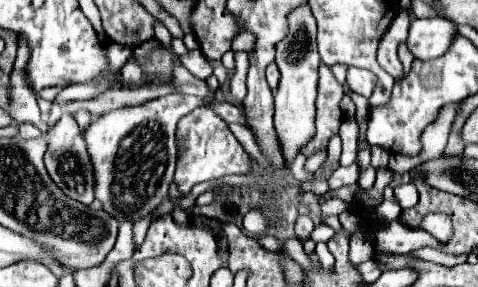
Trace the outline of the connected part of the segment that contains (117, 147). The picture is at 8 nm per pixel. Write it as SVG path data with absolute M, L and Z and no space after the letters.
M168 94L140 106L108 110L88 126L86 144L96 174L96 198L104 204L104 210L108 214L120 220L140 220L162 204L174 178L176 124L182 116L202 104L212 104L220 118L226 122L238 122L242 126L248 126L248 116L244 116L244 108L236 108L230 102L206 102L204 98L182 94Z

